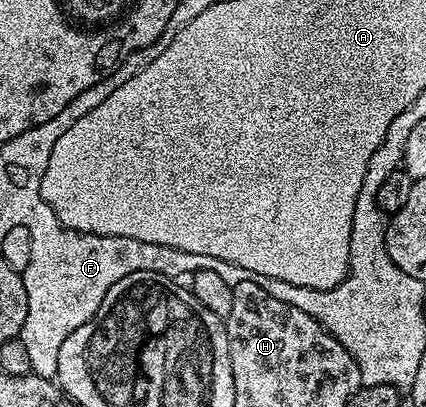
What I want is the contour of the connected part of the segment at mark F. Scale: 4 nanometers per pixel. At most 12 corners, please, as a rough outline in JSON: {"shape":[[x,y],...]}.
{"shape":[[25,218],[32,373],[56,379],[63,340],[107,288],[148,271],[145,242]]}

